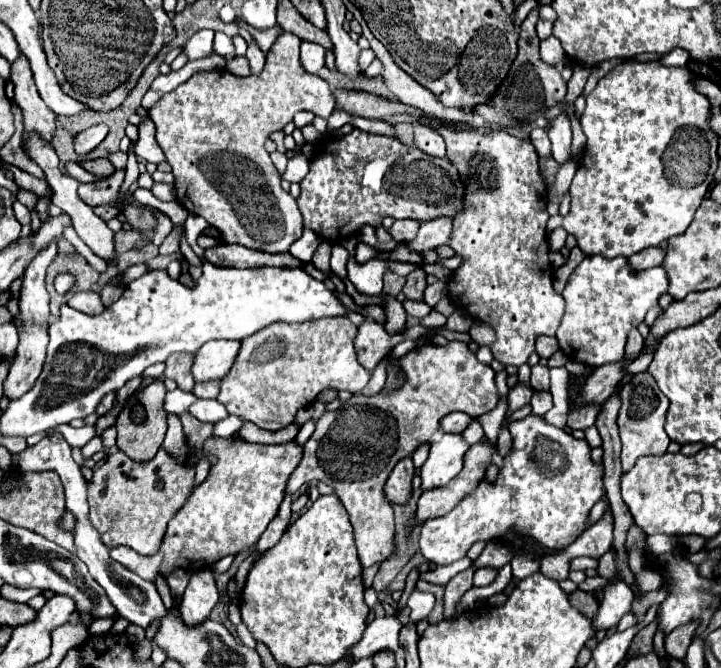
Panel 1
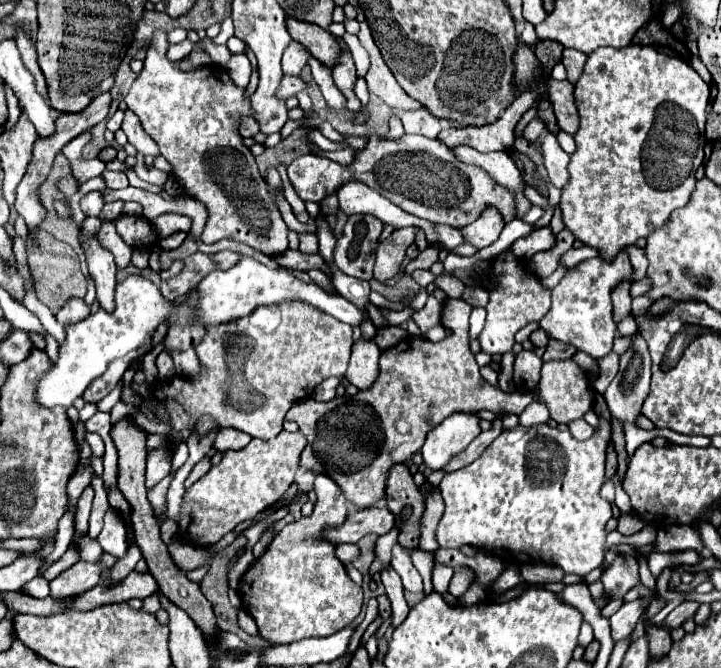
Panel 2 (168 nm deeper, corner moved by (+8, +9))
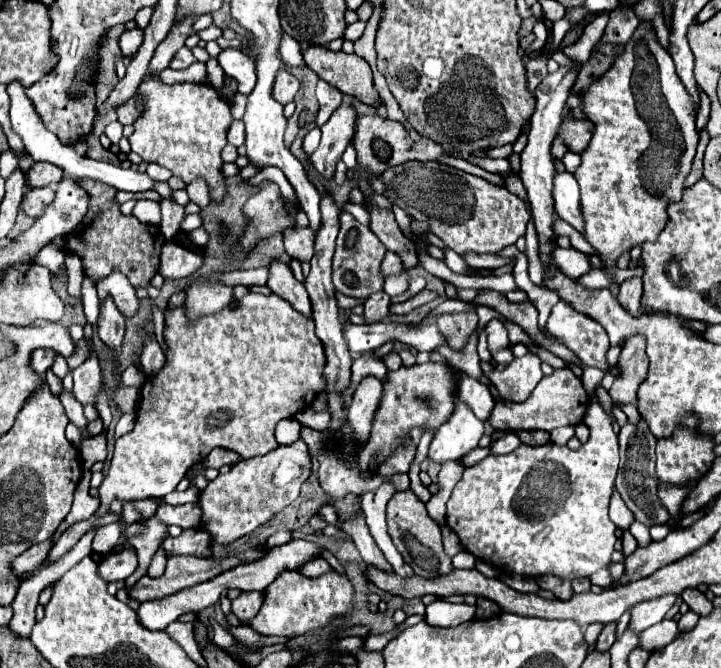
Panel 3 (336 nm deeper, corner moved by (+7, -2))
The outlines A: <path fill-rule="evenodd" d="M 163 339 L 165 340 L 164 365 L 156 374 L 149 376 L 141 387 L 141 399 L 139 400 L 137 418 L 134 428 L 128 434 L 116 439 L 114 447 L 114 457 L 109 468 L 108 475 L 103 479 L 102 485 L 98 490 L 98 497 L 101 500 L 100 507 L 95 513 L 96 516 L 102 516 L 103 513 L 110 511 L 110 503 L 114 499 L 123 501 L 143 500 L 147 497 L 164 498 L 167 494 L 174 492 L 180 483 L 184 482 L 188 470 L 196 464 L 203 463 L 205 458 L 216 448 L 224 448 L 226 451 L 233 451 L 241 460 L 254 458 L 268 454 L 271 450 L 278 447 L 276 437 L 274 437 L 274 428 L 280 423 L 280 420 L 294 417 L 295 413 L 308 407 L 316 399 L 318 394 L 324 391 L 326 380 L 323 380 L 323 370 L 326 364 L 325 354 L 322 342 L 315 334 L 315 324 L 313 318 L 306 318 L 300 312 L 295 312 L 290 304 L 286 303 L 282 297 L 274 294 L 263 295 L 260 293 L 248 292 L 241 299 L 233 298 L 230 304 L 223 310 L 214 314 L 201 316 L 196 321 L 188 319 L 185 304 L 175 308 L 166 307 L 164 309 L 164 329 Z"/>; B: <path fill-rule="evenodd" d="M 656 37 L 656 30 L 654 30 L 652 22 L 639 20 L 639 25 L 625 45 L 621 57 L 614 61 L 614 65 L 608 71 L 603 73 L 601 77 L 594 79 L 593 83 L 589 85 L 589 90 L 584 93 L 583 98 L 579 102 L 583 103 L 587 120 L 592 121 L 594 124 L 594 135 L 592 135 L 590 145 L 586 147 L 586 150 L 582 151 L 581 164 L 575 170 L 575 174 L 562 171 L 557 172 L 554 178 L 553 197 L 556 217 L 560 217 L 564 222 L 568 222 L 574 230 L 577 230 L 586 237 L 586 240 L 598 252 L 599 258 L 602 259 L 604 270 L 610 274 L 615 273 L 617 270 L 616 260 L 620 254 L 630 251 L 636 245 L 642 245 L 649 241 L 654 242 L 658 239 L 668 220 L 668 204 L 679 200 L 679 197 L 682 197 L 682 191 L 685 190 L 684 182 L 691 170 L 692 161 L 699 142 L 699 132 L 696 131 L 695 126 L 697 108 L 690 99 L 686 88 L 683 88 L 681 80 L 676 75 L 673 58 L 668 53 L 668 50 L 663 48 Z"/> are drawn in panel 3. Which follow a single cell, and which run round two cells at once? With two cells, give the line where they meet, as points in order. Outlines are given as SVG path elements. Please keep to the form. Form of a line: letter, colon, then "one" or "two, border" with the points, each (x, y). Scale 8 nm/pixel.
A: one
B: two, border (572, 175), (575, 177), (580, 192), (580, 211), (584, 220), (583, 234)

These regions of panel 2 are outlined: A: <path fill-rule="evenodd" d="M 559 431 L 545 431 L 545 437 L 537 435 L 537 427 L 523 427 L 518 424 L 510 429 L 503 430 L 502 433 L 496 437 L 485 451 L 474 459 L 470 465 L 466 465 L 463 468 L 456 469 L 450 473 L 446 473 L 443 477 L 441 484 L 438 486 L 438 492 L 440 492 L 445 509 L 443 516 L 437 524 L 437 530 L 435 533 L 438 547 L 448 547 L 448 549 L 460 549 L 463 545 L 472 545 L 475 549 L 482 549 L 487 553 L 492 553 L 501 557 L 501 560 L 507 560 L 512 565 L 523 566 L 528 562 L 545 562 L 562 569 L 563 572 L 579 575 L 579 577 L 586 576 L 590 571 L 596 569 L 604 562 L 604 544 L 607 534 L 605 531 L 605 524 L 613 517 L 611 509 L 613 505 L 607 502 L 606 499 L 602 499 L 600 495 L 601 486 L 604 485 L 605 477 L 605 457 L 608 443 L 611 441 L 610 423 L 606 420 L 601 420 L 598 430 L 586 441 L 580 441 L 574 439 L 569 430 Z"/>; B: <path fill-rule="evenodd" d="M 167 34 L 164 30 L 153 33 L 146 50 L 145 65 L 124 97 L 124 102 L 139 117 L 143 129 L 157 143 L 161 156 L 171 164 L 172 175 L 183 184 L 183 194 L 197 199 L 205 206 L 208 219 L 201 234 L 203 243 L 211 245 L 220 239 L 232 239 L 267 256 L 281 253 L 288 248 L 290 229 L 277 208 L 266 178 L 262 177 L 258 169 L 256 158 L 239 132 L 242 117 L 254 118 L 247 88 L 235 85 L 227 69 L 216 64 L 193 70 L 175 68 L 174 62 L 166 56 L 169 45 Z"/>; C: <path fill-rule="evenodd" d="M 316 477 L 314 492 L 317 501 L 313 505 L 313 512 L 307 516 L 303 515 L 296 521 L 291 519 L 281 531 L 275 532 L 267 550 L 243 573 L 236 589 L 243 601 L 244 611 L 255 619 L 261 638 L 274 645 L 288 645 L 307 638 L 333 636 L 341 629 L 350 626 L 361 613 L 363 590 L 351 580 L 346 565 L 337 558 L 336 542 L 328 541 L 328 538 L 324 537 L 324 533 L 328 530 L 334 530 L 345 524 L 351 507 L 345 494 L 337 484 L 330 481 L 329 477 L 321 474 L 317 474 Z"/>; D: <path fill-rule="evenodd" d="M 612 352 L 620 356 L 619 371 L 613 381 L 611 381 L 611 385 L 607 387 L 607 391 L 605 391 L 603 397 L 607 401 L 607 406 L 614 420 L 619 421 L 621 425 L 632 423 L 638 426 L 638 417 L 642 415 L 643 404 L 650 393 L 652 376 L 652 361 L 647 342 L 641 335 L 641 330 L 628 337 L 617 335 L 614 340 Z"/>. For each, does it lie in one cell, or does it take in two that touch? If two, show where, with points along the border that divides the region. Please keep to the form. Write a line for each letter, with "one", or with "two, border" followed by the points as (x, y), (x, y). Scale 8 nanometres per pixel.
A: one
B: one
C: one
D: two, border (640, 335), (633, 340), (631, 347), (626, 352), (619, 355)

